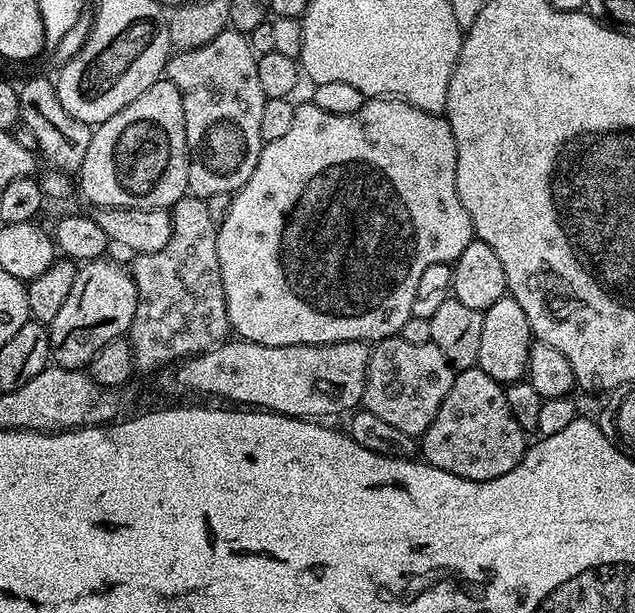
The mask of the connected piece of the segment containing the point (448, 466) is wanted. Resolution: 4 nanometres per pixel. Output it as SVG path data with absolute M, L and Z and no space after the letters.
M473 366L459 369L453 375L450 394L438 406L438 414L424 432L418 448L423 463L438 470L446 470L463 480L489 480L510 474L518 466L526 447L524 438L526 432L511 413L505 385Z

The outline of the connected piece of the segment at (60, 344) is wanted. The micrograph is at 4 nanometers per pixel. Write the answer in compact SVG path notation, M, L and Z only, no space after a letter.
M109 258L90 260L76 271L69 297L48 325L51 361L59 368L85 369L107 342L123 337L137 312L137 286L131 271Z

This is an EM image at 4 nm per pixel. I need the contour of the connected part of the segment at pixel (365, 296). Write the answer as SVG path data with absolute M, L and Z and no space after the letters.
M395 98L369 99L357 112L350 114L349 116L326 114L322 110L318 110L316 104L305 102L303 105L301 103L294 114L294 122L290 125L290 131L288 131L282 138L274 138L274 142L264 145L264 149L262 149L260 157L258 158L258 166L254 166L254 174L250 174L246 186L239 188L239 190L231 197L231 200L232 205L229 206L228 213L225 214L224 220L222 216L216 229L218 264L220 266L220 273L222 274L222 286L224 287L224 293L226 294L228 323L231 331L235 333L239 339L258 342L259 344L265 344L266 346L337 344L338 342L350 342L351 340L379 342L388 339L390 336L399 334L407 320L413 317L412 307L414 306L414 290L418 286L418 278L422 278L422 274L427 268L451 265L462 254L462 250L466 250L466 246L474 238L472 219L470 218L470 214L466 214L466 206L462 206L462 202L458 198L458 190L456 189L456 143L454 142L452 127L448 125L447 119L445 119L443 115L427 112L421 108L416 108L412 104L406 103L405 100L397 100Z

